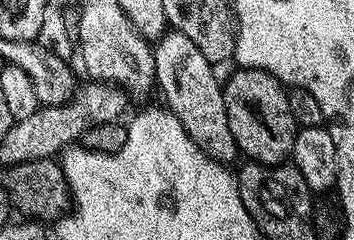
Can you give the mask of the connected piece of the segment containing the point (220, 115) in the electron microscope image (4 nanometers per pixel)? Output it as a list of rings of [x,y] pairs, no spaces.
[[[167,31],[158,37],[153,45],[155,59],[156,88],[161,88],[165,96],[168,112],[173,113],[179,123],[183,123],[183,131],[201,150],[222,163],[233,163],[239,157],[239,150],[231,129],[228,126],[227,107],[224,105],[222,82],[217,82],[214,62],[203,59],[203,51],[187,39],[187,35],[176,31]]]

